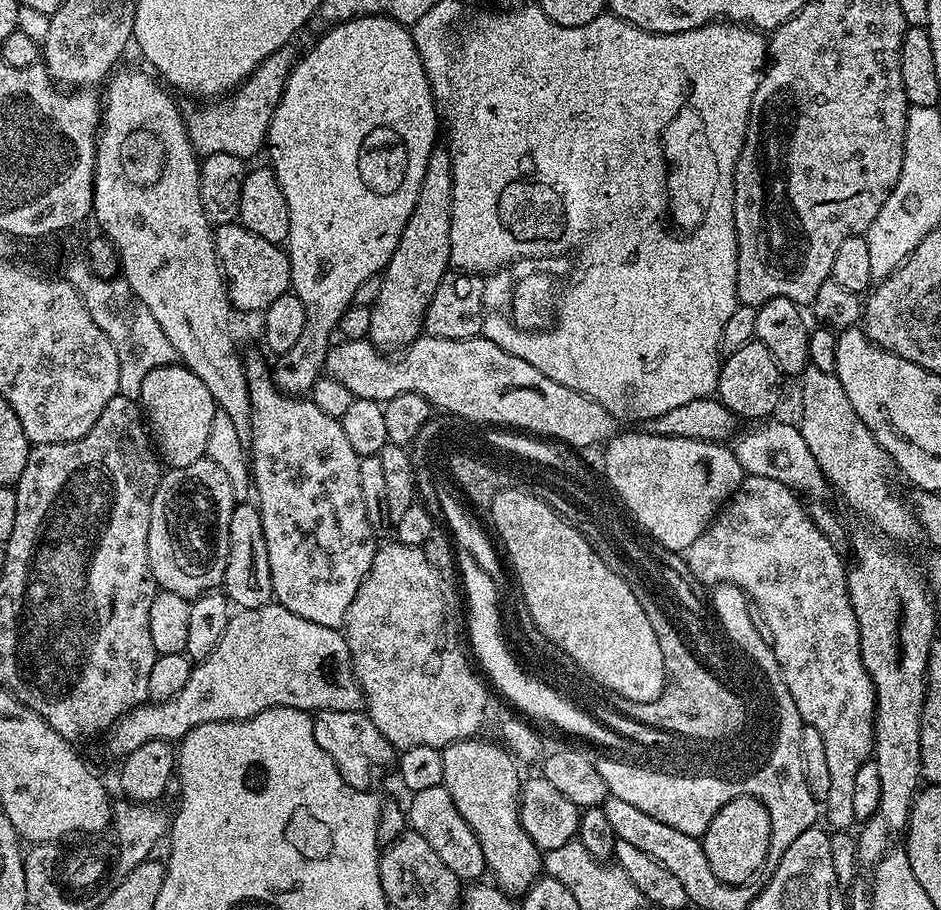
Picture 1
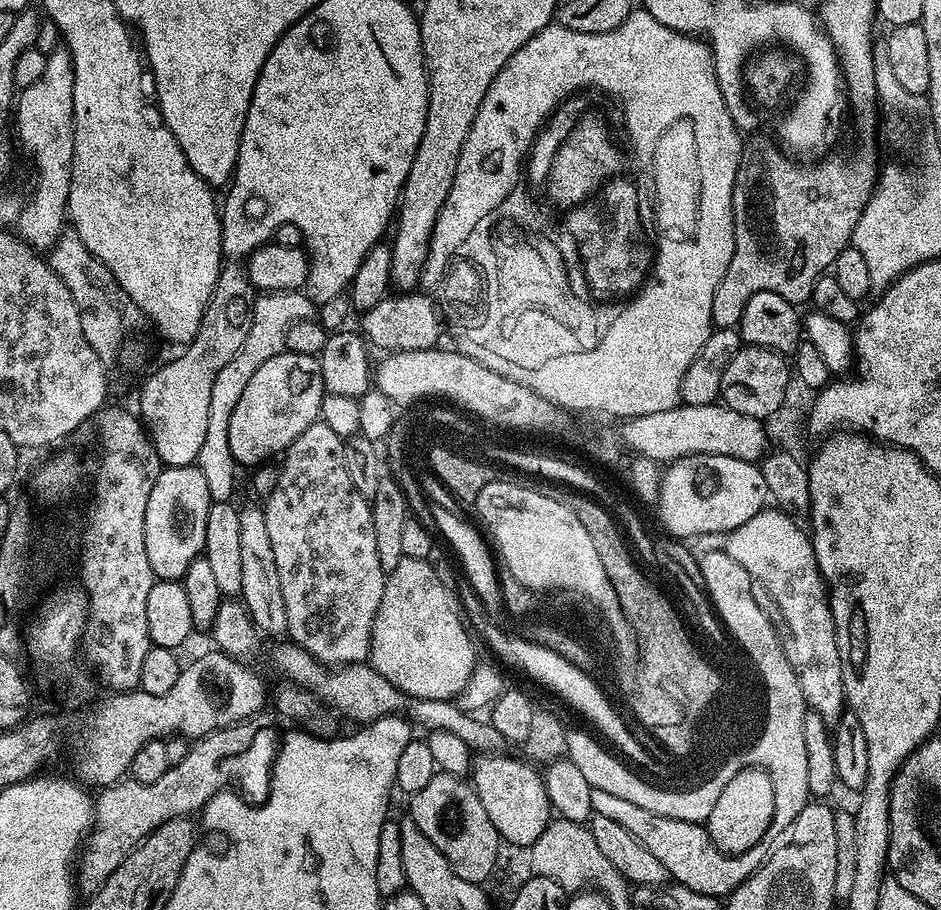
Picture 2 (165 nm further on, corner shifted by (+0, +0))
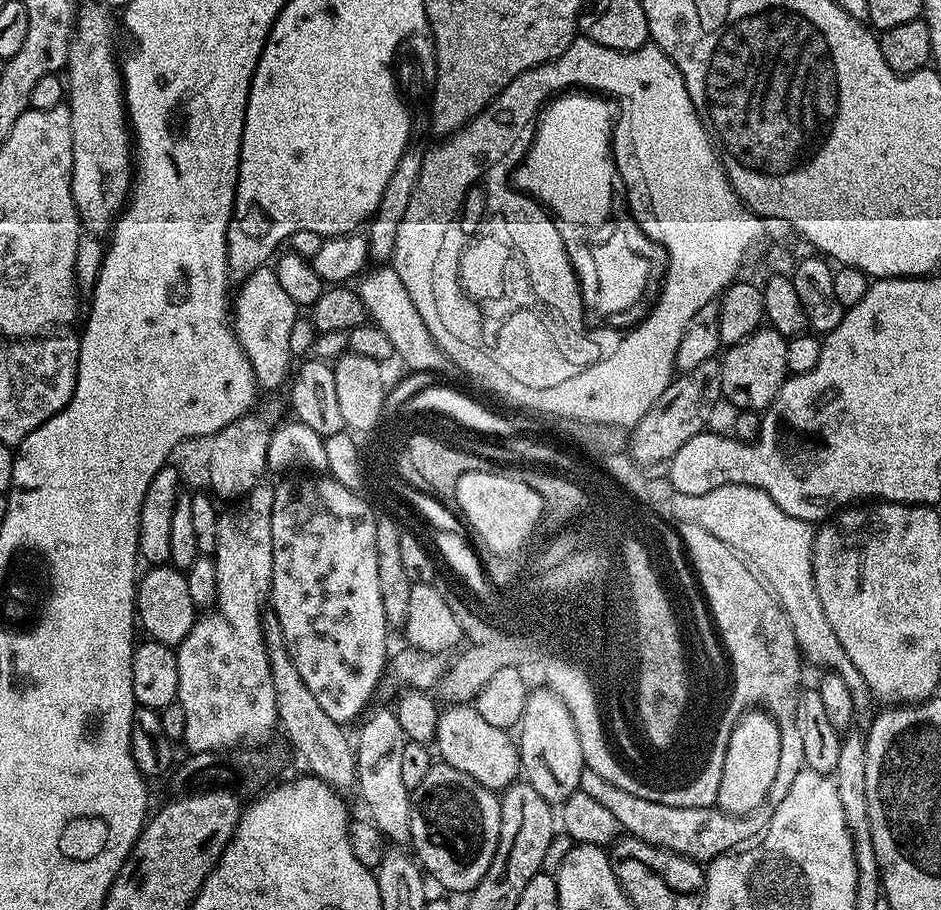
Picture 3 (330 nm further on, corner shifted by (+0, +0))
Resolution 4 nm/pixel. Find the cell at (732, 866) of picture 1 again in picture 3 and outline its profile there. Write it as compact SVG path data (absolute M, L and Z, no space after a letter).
M763 710L747 711L734 726L729 744L726 745L726 756L722 762L722 778L718 782L718 798L715 807L729 812L732 816L745 816L750 814L750 810L762 806L762 802L776 787L779 753L780 727L776 725L776 719Z

